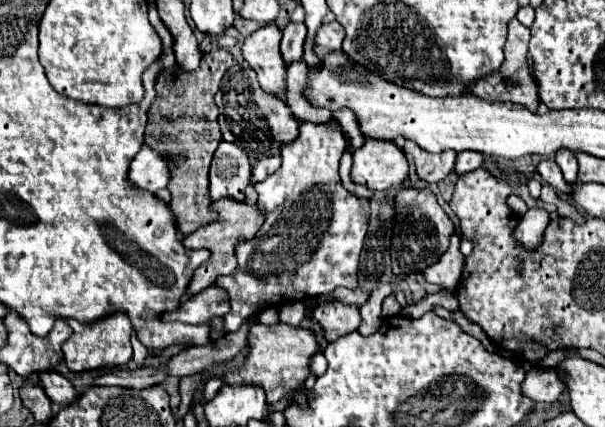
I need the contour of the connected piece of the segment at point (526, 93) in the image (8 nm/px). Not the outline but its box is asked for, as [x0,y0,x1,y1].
[470,19,538,111]

